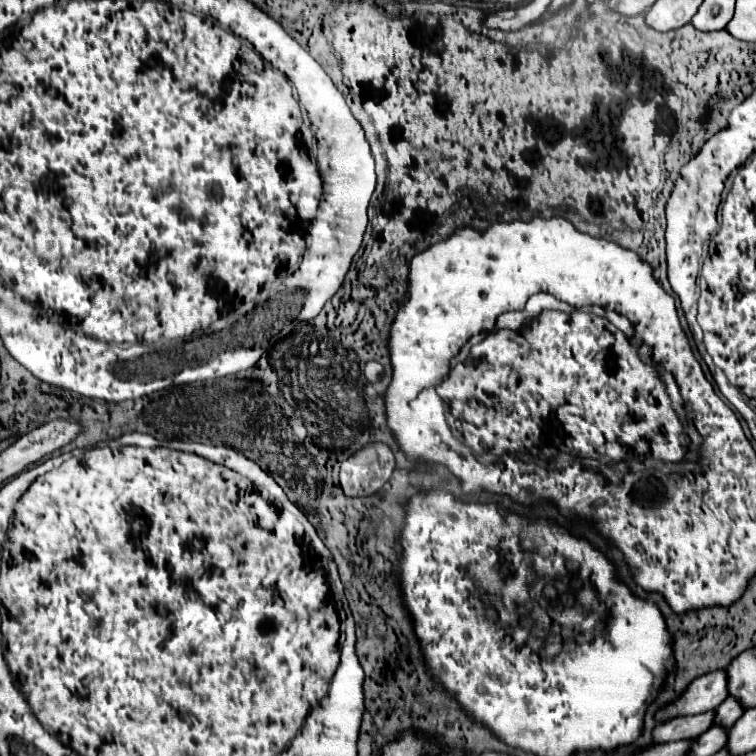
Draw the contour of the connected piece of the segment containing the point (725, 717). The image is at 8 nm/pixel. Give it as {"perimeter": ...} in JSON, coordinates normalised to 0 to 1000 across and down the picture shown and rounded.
{"perimeter":[[[964,921],[954,934],[948,934],[943,958],[946,958],[946,960],[956,960],[959,966],[964,966],[964,963],[975,955],[975,950],[978,950],[980,944],[983,944],[980,931],[978,931],[972,923]]]}

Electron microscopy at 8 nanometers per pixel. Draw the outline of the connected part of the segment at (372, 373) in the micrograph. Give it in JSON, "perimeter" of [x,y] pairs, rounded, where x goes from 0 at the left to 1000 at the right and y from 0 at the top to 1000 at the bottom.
{"perimeter":[[[485,479],[485,481],[480,484],[480,497],[483,497],[488,505],[499,505],[504,492],[507,492],[507,484],[504,484],[501,479]]]}

